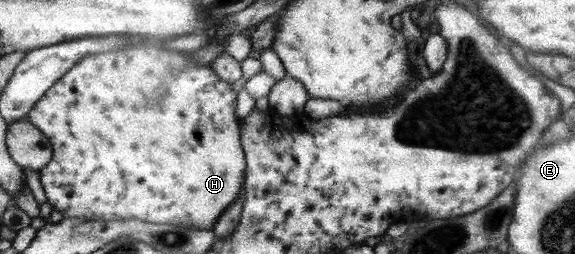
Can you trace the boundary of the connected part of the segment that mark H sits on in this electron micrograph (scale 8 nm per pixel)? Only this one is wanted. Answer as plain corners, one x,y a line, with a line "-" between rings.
147,37
145,41
136,41
137,46
131,46
127,50
119,50
119,52
104,52
103,54
87,54
85,58
81,59
69,72
66,72
55,84
44,92
44,95
36,102
36,105
29,111
27,120
33,123
49,140
53,149
51,160
38,171
40,174
41,184
44,186
44,191
47,197
47,201
53,210
58,210
63,214
64,218
78,218
86,221
103,221
115,219
139,219
143,222
152,223
167,223
175,224
177,226
190,226
191,228
213,228
217,219
225,212
226,208
229,208
239,196
242,184
244,184
244,176
246,171
246,158
242,147
242,142
240,141
240,123
239,119
235,117
236,113
236,102
237,93
231,88
231,83
221,80
217,73
209,66
203,66
202,64
193,63
189,54
185,52
169,51
161,49
160,46
155,46
158,42
153,37

